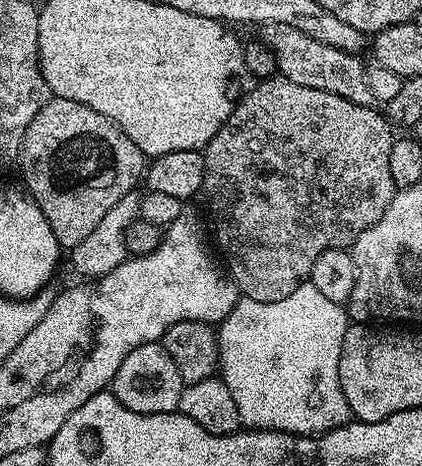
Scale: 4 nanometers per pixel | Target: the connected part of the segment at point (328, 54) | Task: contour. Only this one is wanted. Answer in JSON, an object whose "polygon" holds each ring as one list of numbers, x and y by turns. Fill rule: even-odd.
{"polygon":[[274,23,273,25,265,25,262,29,262,40,264,44,270,47,270,51,274,51,274,59,276,60,277,70,283,76,289,77,294,83,302,83,302,87,314,87,318,91,330,91,334,95,342,95,342,99,350,99,350,103,358,103,359,105,372,105,373,99,370,95,370,87,366,83,366,75,368,74,365,62,360,62,361,59,355,53,347,53,346,51,338,51,338,47,330,47,326,43,318,43,318,39,310,39,310,35,302,35,302,31,294,31,294,27,286,27,282,23]]}

